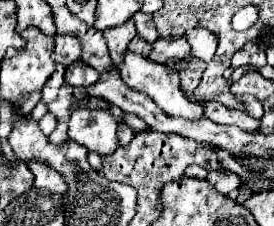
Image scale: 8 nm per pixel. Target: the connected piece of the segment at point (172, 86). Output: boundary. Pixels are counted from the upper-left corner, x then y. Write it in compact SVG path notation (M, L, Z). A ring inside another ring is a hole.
M126 53L122 65L120 65L120 77L122 81L130 87L130 89L136 89L136 91L142 91L146 93L152 101L156 101L156 105L164 111L164 113L170 113L170 117L182 117L182 119L188 119L188 121L198 121L202 115L204 115L204 105L202 103L194 103L194 101L188 101L186 95L182 93L182 87L180 87L180 77L178 77L178 71L168 67L168 65L160 65L160 63L154 63L142 55L134 55L134 53Z

